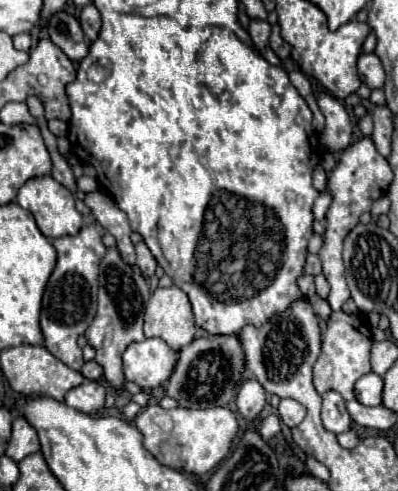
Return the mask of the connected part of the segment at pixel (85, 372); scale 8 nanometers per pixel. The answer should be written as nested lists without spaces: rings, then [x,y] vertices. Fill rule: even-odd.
[[[92,360],[92,362],[86,362],[80,372],[82,372],[82,376],[88,378],[88,380],[102,380],[102,368],[100,368],[94,360]]]

